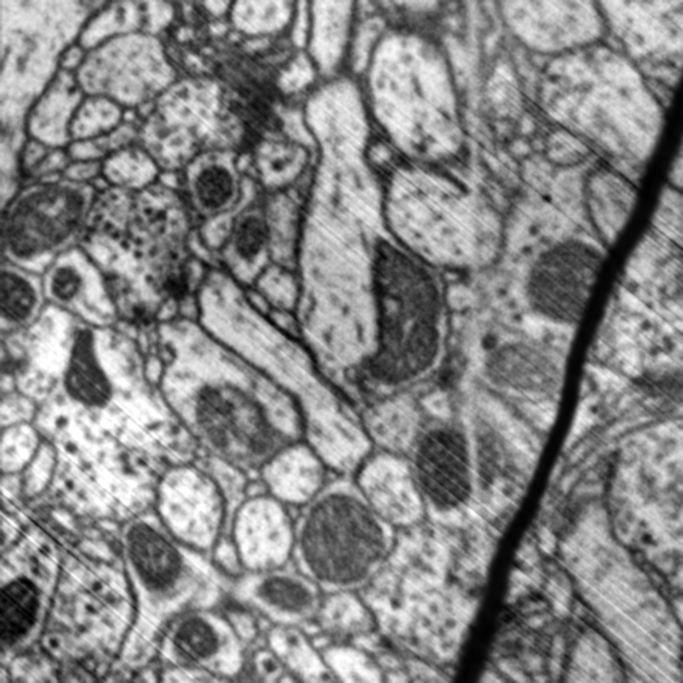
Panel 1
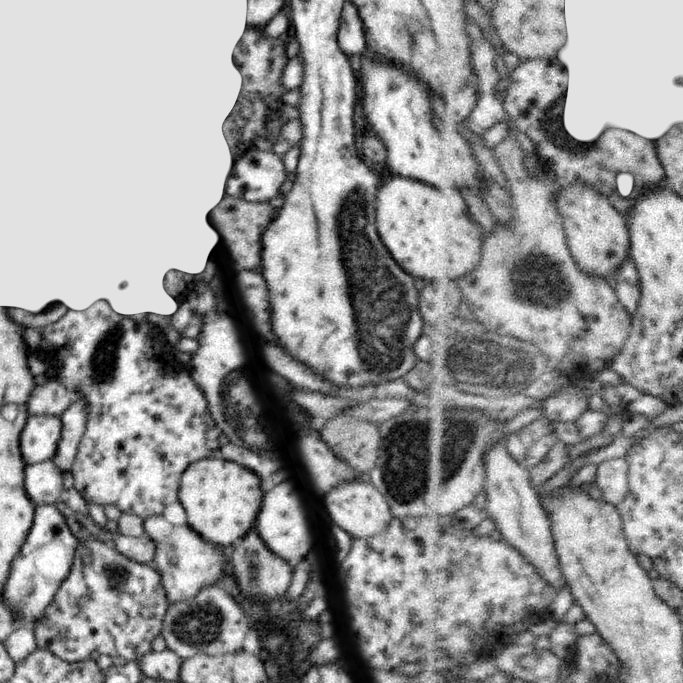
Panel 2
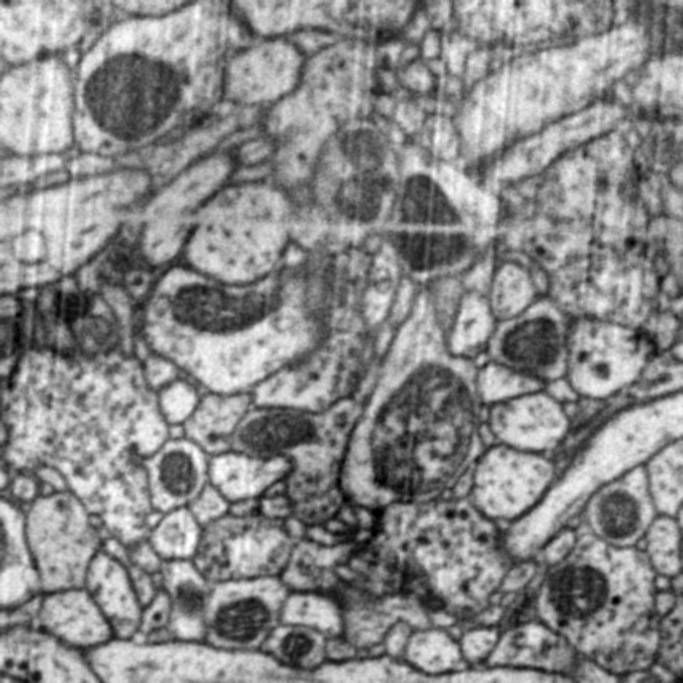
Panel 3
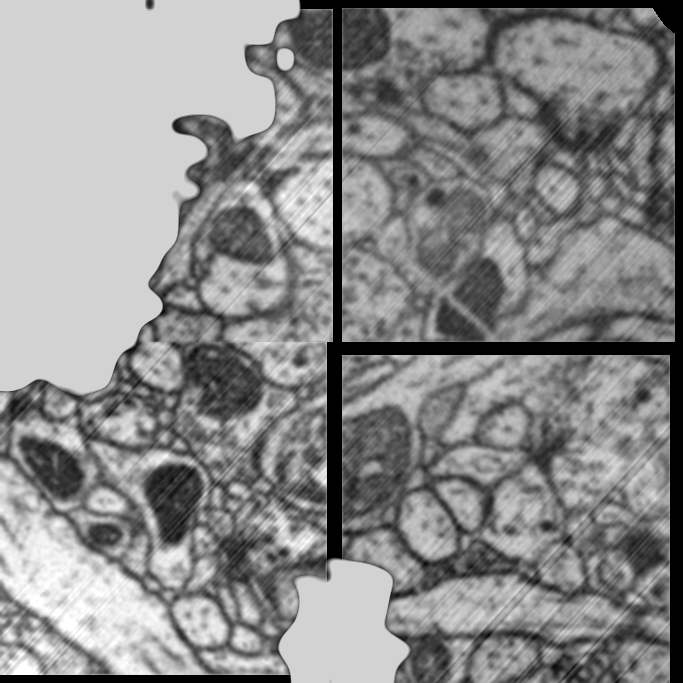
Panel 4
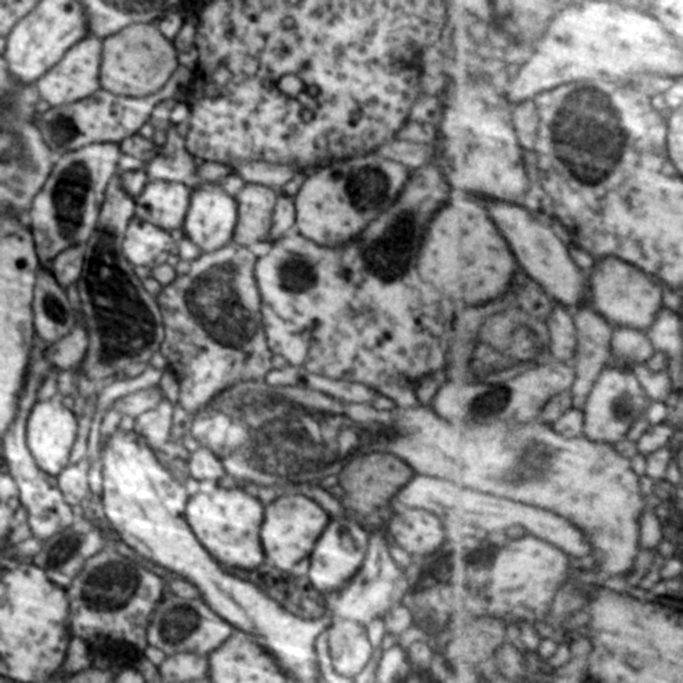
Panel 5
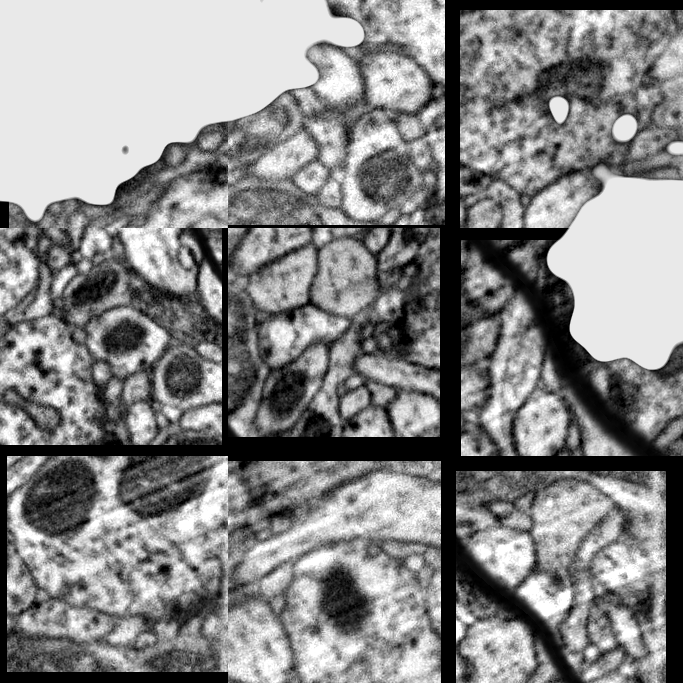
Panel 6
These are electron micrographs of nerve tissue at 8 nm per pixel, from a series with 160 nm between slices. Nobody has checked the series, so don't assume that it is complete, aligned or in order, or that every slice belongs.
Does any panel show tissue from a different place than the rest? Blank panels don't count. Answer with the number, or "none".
none

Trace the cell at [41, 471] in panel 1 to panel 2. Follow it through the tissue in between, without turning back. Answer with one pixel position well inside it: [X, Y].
[73, 420]

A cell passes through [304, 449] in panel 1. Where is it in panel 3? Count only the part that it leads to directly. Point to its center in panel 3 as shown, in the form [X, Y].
[496, 383]

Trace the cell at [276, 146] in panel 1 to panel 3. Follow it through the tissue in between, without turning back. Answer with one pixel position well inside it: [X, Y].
[178, 400]

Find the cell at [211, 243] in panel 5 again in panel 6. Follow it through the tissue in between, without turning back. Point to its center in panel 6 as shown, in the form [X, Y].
[418, 418]

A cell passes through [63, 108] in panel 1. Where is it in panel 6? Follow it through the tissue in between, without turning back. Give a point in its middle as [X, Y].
[285, 285]

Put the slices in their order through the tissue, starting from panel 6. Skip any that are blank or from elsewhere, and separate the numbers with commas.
6, 5, 4, 3, 2, 1

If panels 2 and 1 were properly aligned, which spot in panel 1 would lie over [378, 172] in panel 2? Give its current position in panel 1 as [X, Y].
[401, 171]

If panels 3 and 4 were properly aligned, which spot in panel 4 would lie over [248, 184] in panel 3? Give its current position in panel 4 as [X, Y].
[362, 169]

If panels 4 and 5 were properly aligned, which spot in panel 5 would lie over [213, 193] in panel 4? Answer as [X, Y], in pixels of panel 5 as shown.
[379, 148]

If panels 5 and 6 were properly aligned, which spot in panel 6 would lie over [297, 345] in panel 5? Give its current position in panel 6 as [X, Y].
[60, 574]

